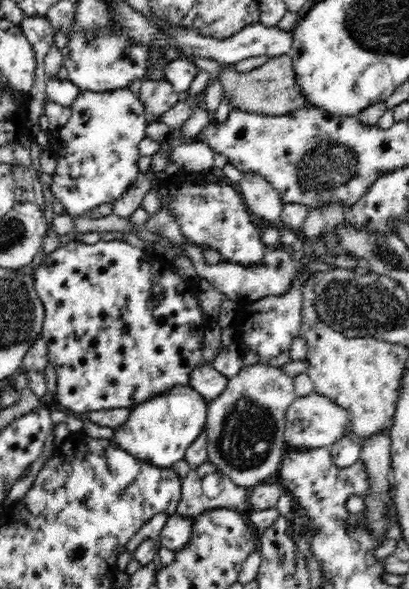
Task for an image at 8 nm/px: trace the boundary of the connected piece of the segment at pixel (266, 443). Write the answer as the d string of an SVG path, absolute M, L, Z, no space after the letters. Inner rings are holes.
M257 363L242 367L228 380L225 390L217 398L207 402L205 426L208 460L237 486L249 488L277 479L280 464L289 449L283 438L283 429L286 423L286 410L297 397L293 386L293 377L287 375L283 369Z

